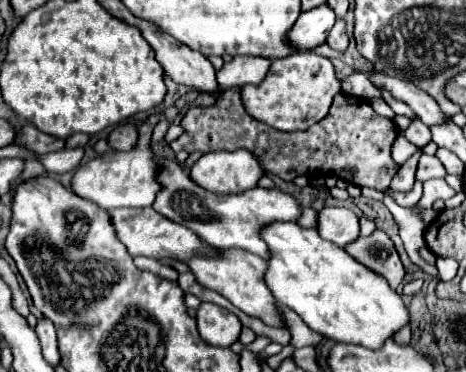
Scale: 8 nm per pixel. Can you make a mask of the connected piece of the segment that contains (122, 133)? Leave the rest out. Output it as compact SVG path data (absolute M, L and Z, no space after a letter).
M123 124L123 126L117 126L111 134L109 134L109 144L115 148L115 150L129 150L137 144L137 126L135 124Z

